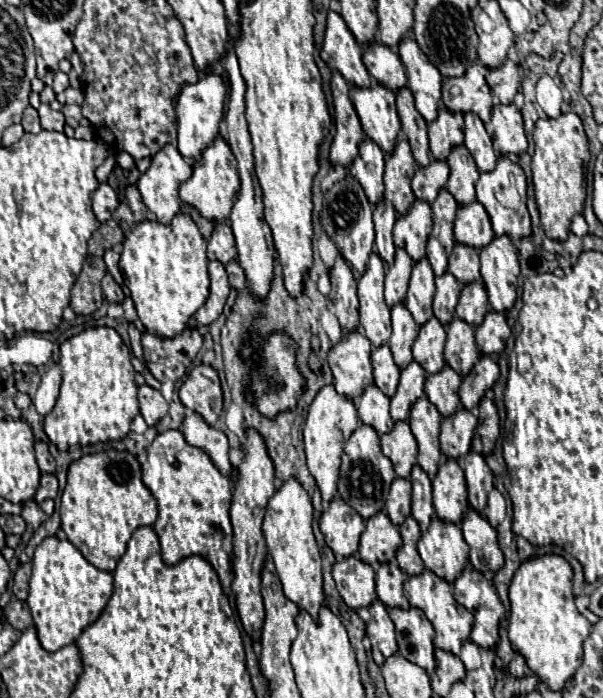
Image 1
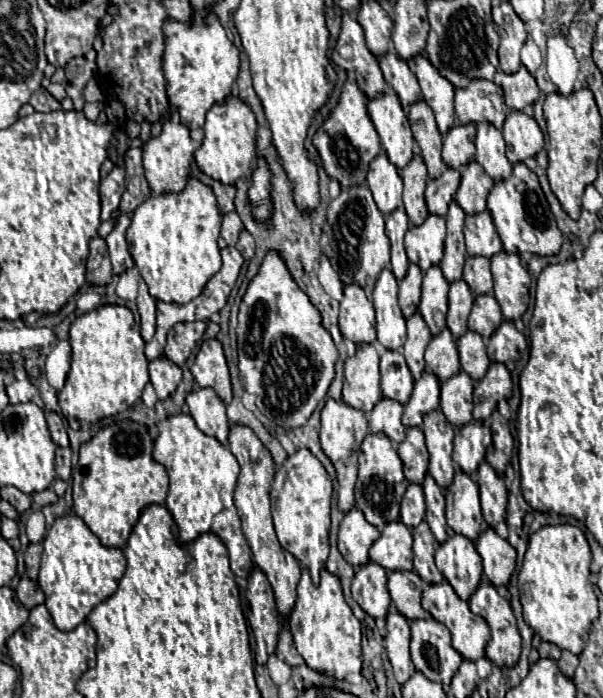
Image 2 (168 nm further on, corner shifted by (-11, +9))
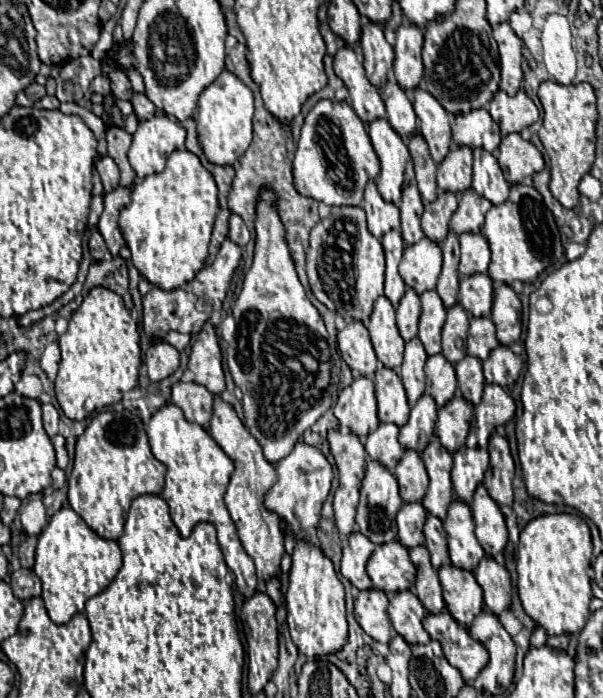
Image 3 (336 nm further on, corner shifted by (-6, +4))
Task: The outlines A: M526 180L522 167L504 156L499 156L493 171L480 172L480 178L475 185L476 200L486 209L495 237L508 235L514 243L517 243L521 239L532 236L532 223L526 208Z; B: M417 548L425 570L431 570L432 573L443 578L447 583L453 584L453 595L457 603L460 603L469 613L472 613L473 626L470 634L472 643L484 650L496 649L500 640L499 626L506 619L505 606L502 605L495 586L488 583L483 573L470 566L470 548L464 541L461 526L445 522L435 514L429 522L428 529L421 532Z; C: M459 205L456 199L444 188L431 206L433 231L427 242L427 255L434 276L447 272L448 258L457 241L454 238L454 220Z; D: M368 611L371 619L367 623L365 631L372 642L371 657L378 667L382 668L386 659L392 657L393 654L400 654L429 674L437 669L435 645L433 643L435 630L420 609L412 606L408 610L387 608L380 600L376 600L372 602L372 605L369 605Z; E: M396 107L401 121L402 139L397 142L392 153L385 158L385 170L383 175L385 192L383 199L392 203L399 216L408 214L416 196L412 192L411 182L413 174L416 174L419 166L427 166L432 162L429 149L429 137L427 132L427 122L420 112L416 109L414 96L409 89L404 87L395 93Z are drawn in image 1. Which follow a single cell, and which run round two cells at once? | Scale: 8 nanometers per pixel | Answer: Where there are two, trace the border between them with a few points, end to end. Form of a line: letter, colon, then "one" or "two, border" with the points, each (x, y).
A: one
B: two, border (469, 564), (460, 574), (453, 583)
C: one
D: two, border (387, 608), (386, 610), (394, 626), (397, 653)
E: two, border (403, 138), (407, 141), (415, 163), (418, 166)

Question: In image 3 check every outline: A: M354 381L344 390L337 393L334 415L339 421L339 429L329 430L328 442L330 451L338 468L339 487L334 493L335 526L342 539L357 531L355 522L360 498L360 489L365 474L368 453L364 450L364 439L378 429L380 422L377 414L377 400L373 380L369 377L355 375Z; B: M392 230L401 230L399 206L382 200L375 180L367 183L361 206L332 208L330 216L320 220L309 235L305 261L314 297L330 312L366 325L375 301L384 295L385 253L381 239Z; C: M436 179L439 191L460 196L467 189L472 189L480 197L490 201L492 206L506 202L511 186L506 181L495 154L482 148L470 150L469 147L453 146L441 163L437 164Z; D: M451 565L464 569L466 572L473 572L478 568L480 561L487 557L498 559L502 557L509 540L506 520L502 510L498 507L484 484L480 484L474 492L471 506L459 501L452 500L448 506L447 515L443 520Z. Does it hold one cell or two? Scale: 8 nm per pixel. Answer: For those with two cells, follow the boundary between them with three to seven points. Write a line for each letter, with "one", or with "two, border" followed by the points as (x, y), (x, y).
A: two, border (340, 427), (346, 427), (363, 441)
B: two, border (361, 206), (365, 214), (366, 227), (380, 239)
C: two, border (473, 150), (472, 169), (471, 188)
D: two, border (471, 506), (470, 512), (474, 524), (475, 538), (486, 555)

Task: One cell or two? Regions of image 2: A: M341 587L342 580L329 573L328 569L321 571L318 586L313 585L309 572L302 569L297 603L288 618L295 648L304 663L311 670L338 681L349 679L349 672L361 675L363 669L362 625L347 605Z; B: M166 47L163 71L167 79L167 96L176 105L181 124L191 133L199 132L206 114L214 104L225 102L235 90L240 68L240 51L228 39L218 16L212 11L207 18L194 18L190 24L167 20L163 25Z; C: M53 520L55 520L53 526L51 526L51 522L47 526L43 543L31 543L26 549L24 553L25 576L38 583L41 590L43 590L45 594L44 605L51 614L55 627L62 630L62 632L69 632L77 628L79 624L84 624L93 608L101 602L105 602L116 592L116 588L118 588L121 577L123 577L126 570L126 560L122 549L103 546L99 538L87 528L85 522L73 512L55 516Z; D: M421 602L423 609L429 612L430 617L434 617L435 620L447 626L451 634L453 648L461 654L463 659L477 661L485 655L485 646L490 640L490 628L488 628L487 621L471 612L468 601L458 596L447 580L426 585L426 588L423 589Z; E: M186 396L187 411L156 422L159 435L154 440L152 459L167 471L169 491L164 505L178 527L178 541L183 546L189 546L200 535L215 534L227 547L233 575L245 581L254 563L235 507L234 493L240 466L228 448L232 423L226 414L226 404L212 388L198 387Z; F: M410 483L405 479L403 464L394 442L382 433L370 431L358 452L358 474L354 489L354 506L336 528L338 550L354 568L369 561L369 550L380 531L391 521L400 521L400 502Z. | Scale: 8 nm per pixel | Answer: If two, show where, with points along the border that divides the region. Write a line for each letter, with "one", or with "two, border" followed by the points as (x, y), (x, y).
A: one
B: one
C: two, border (42, 543), (43, 551), (36, 581)
D: one
E: two, border (188, 411), (194, 423), (204, 433), (211, 435), (227, 447)
F: two, border (354, 505), (368, 521), (380, 530)

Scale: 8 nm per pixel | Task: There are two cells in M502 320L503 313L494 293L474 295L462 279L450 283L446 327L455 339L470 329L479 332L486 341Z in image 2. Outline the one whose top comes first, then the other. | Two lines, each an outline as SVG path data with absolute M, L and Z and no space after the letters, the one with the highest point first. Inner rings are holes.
M465 280L451 282L448 291L448 312L446 327L455 339L468 330L468 317L471 313L475 295Z
M494 293L475 295L468 317L468 329L479 332L486 341L502 320L504 320L503 313Z

